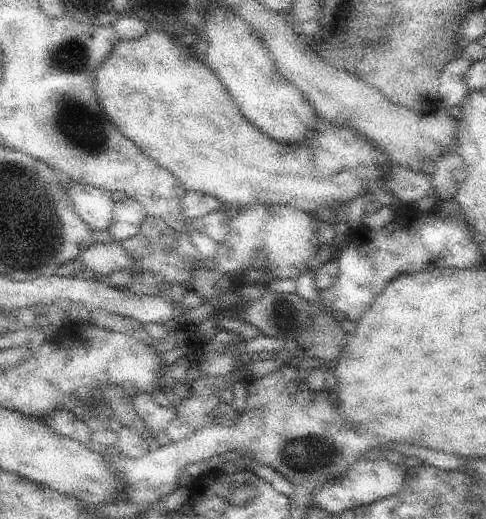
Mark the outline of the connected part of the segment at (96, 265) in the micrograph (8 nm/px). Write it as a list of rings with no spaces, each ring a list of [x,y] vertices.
[[[93,242],[79,254],[79,260],[83,262],[87,276],[101,280],[109,280],[113,272],[131,270],[135,266],[135,262],[127,256],[127,252],[119,242],[107,242],[107,244]]]

